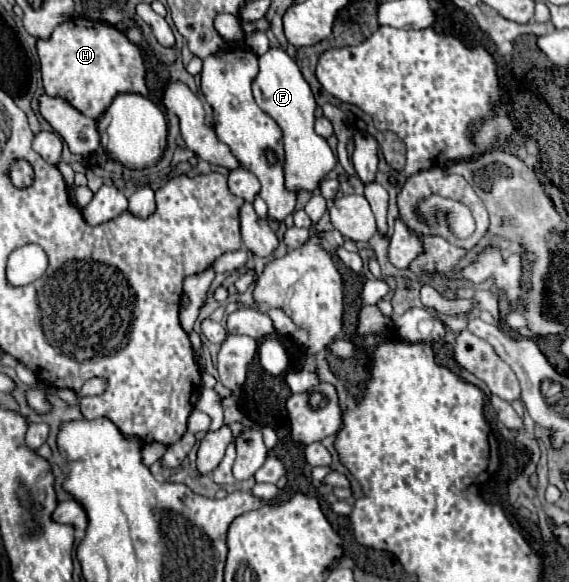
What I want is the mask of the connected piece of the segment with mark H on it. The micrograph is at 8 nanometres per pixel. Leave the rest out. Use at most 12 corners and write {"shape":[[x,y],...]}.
{"shape":[[72,17],[38,41],[46,93],[98,119],[148,95],[140,49]]}

